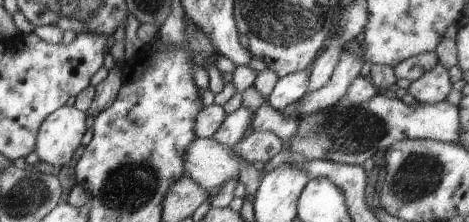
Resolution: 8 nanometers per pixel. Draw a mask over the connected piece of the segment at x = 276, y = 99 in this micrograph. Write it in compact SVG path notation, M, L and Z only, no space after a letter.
M308 67L279 77L272 92L268 95L271 110L282 110L288 104L299 100L308 91L309 78L310 68Z

